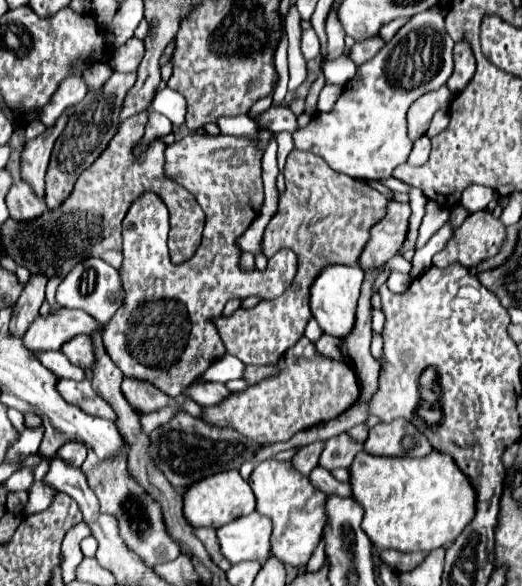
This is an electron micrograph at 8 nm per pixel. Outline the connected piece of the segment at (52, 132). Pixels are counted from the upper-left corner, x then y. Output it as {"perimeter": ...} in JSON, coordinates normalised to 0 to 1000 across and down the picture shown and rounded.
{"perimeter":[[[123,189],[100,217],[92,217],[77,234],[50,241],[50,254],[42,261],[42,305],[61,316],[69,333],[84,340],[84,299],[92,285],[92,271],[100,261],[100,247],[111,237],[111,230],[123,224],[123,213],[130,206],[130,189]]]}

